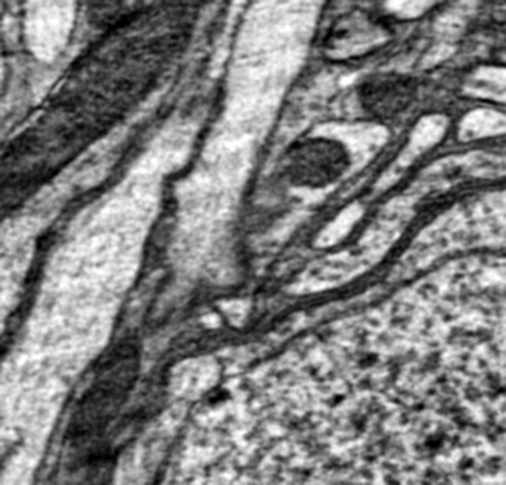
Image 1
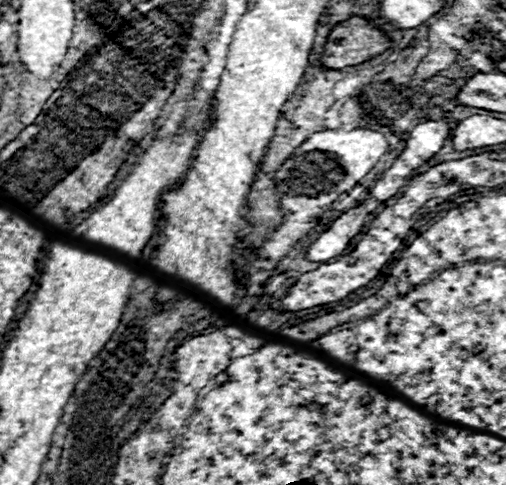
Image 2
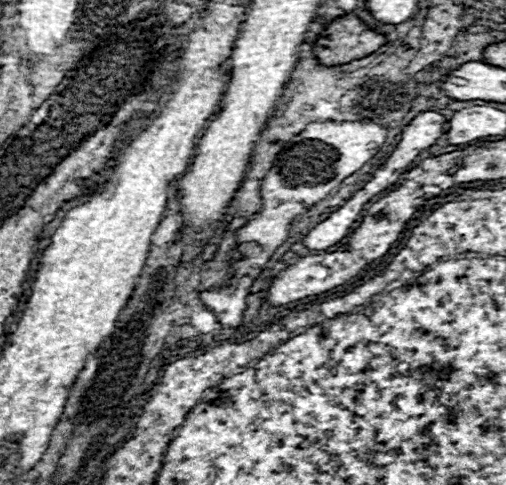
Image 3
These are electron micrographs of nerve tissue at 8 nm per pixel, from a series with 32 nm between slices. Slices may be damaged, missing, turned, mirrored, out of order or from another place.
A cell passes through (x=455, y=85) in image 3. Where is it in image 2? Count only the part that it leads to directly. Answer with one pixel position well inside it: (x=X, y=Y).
(x=498, y=92)

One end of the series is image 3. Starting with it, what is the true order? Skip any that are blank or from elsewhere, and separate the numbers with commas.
3, 1, 2

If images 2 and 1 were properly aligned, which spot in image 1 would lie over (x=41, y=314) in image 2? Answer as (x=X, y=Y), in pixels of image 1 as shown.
(x=34, y=329)

